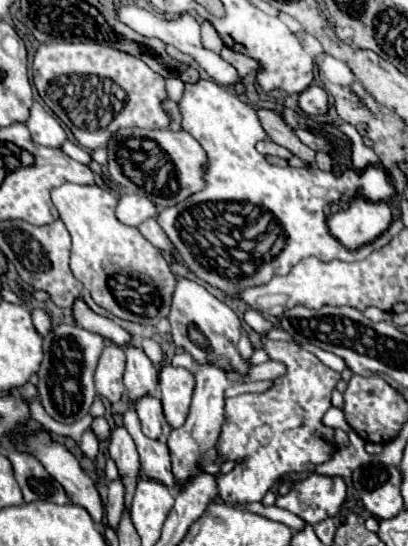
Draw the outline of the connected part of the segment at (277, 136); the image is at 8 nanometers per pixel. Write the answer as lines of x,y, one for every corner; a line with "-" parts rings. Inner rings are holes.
258,110
258,118
260,118
262,128
266,130
266,134
276,144
288,148
292,154
302,158
306,164
314,164
316,152
312,148
308,148
306,144
302,144
302,140
294,134
294,130
284,122
284,118
280,114
270,112
270,110

